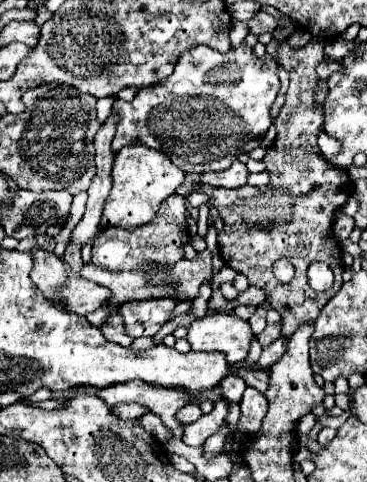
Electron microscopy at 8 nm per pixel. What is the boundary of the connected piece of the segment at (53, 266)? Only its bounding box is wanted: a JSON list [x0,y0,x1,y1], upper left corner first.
[29,245,67,299]

